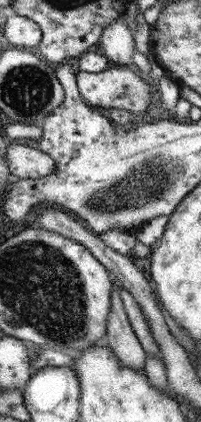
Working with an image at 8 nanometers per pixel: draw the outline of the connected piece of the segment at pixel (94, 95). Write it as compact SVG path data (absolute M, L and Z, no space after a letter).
M129 65L108 66L102 72L77 71L77 85L80 86L81 96L85 102L98 108L119 108L129 110L132 118L142 117L148 110L152 100L159 100L159 93L152 86L151 80L142 78L139 71Z

